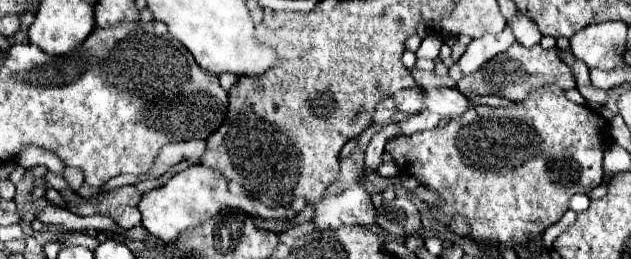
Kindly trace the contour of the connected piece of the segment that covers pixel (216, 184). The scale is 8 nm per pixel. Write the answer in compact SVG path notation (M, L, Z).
M200 163L180 171L164 187L144 193L142 201L138 203L138 211L142 213L142 225L148 229L150 235L160 239L162 243L174 243L180 237L180 233L184 233L190 227L196 227L196 225L204 223L208 217L216 215L224 207L236 207L236 209L243 210L250 215L265 219L283 220L285 218L293 219L296 216L291 208L283 206L279 206L277 209L268 208L257 199L251 198L251 196L232 195L228 191L226 179L216 169L204 167Z

